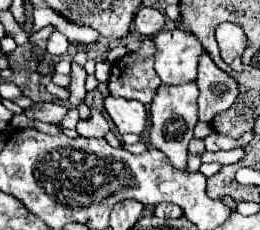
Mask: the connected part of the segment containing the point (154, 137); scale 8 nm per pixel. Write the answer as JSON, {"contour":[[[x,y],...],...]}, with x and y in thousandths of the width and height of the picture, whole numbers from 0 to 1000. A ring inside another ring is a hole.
{"contour":[[[735,352],[704,370],[619,370],[581,439],[581,622],[650,683],[681,743],[719,743],[719,630],[742,604],[742,552],[765,526],[758,422],[765,378]]]}

